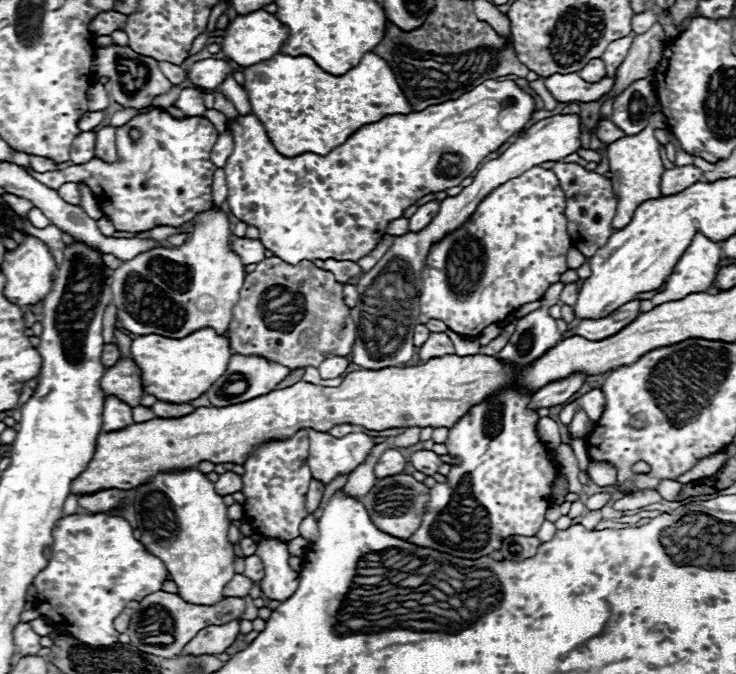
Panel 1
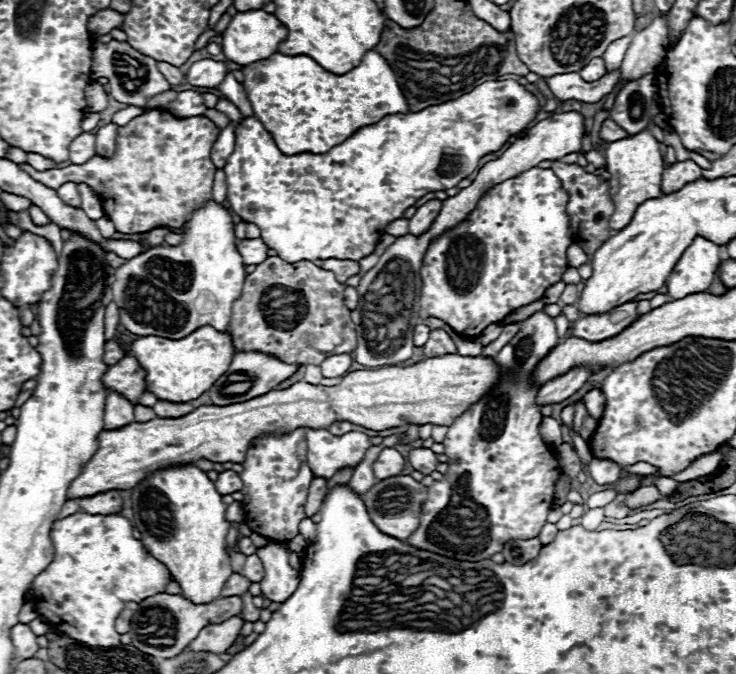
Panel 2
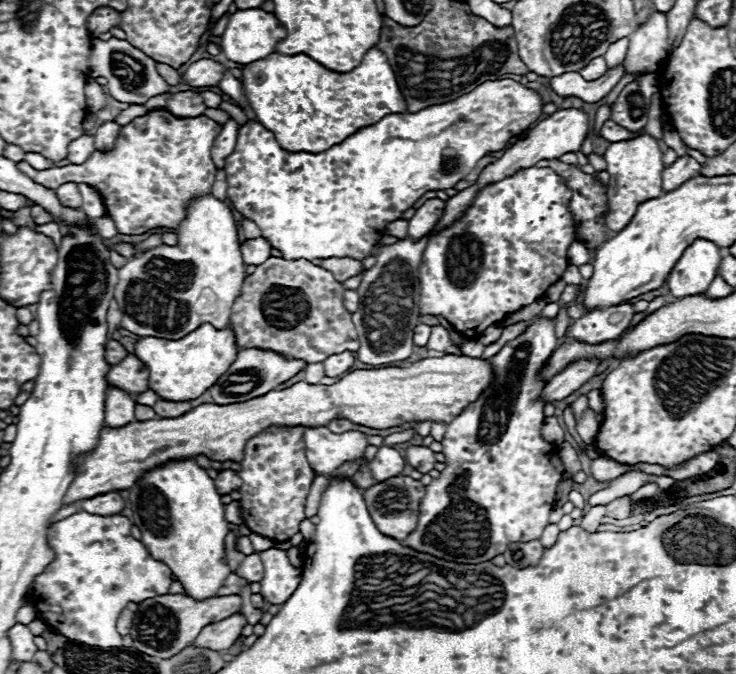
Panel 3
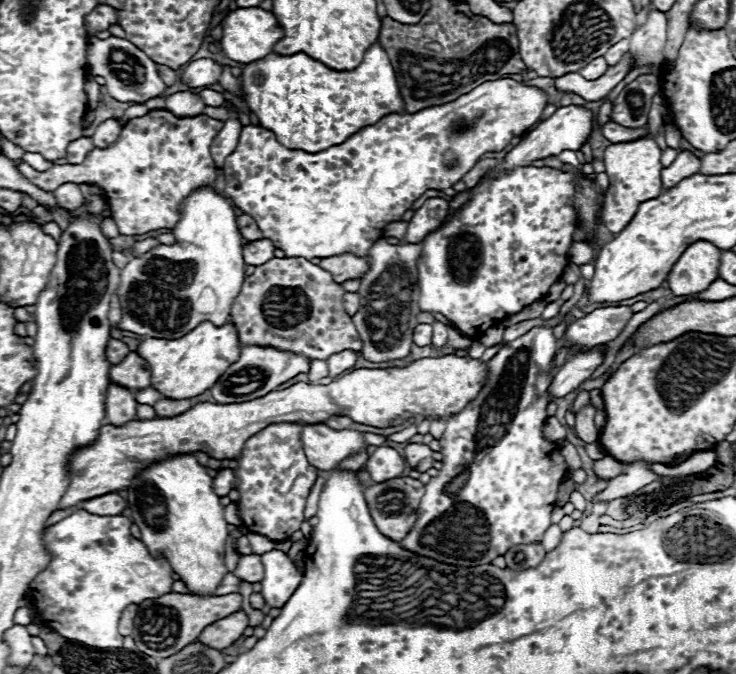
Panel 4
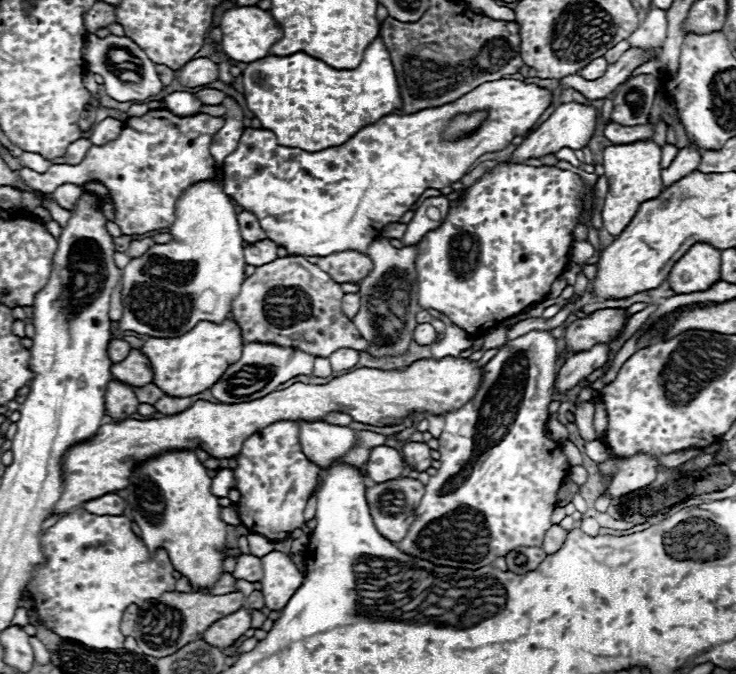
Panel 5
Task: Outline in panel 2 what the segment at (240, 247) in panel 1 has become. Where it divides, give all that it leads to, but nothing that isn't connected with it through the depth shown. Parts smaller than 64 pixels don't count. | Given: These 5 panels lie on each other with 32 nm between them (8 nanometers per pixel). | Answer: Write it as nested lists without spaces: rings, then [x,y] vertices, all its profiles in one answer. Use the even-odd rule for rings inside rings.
[[[236,238],[236,250],[240,252],[240,256],[242,256],[242,262],[248,266],[248,264],[260,264],[260,262],[264,262],[268,256],[266,256],[266,252],[268,252],[268,248],[266,248],[266,244],[260,240],[260,238],[254,238],[254,240],[248,240],[248,238],[244,238],[244,240],[238,240]]]

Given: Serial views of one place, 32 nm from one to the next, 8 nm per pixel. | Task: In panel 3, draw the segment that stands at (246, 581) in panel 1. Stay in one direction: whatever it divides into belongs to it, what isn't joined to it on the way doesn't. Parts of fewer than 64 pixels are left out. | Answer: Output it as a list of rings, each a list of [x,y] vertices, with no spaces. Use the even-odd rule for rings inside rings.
[[[232,572],[232,574],[224,580],[224,586],[218,590],[218,594],[220,594],[220,596],[224,596],[224,594],[240,594],[246,584],[248,584],[248,582],[246,582],[244,578],[240,578],[238,574]]]

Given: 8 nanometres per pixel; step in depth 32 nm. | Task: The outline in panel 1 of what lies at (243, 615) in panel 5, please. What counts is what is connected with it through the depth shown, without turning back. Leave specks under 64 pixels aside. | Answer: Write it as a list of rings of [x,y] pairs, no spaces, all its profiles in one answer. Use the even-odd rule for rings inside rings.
[[[232,620],[228,624],[222,626],[206,626],[202,628],[196,638],[192,638],[180,652],[180,656],[184,654],[220,654],[224,652],[236,638],[236,634],[240,632],[240,622]]]

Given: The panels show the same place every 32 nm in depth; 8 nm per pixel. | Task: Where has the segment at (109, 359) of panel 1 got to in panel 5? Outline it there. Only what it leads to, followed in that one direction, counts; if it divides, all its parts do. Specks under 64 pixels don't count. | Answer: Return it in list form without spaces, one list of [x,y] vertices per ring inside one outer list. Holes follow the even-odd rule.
[[[110,340],[108,344],[108,358],[116,364],[116,362],[122,362],[130,352],[130,344],[124,342],[124,340]]]

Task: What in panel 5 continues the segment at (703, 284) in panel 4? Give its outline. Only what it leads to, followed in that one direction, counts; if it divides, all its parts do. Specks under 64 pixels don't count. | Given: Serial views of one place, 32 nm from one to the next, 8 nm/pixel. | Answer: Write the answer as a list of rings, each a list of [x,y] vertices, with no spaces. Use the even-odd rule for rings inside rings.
[[[706,242],[694,244],[668,274],[674,294],[702,292],[716,280],[720,280],[720,250]]]

